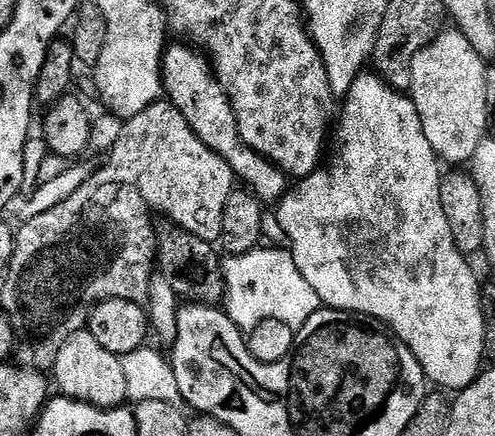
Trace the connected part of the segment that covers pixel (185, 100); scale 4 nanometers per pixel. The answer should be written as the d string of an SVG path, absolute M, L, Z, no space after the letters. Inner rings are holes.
M186 43L181 44L174 46L171 44L161 59L162 84L169 100L182 112L184 119L188 119L192 131L196 131L198 138L209 149L215 149L224 160L230 162L235 178L243 186L249 187L255 197L266 203L281 201L288 188L286 174L268 158L257 153L255 149L249 149L242 142L230 96L215 77L209 60L197 48Z

